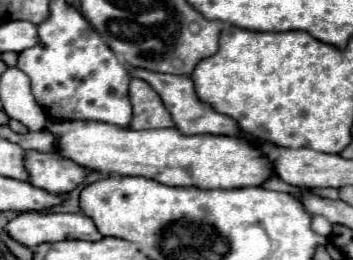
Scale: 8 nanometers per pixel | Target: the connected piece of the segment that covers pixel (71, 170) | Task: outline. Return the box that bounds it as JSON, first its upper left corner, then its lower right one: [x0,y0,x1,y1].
[26,151,90,193]

